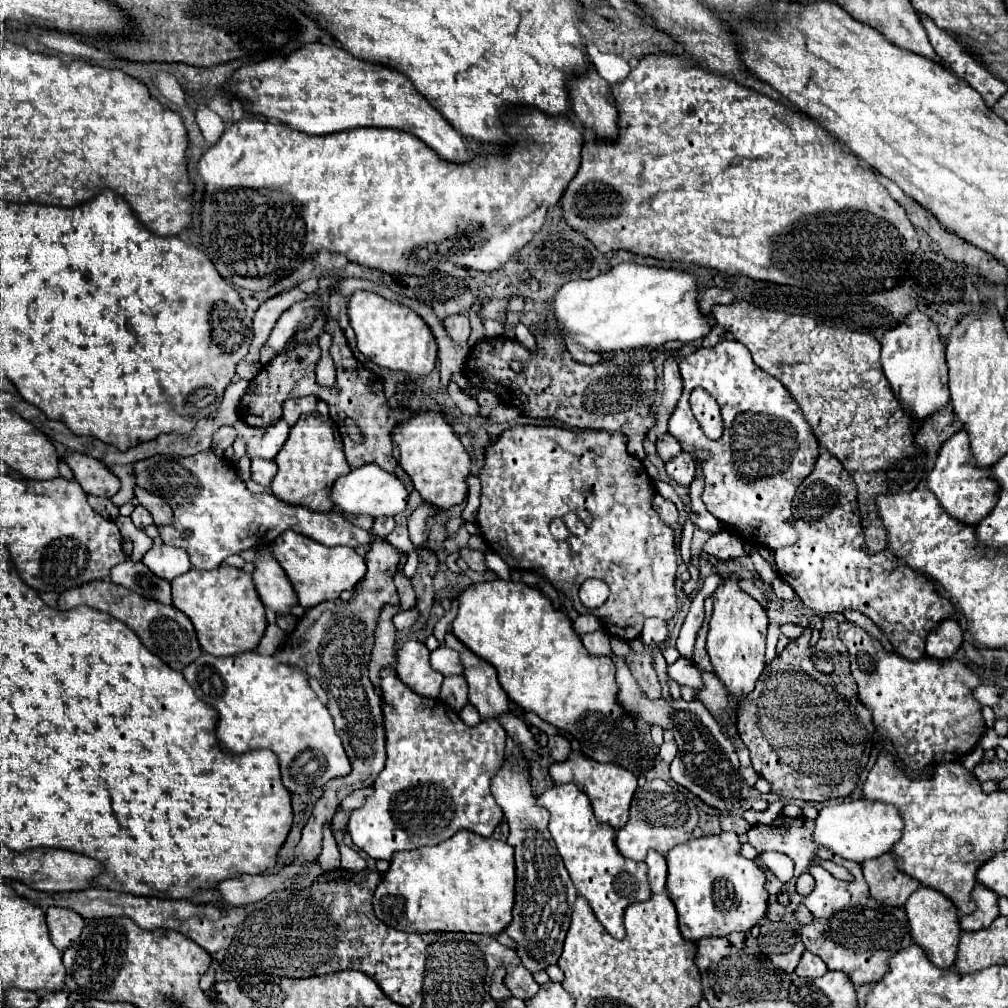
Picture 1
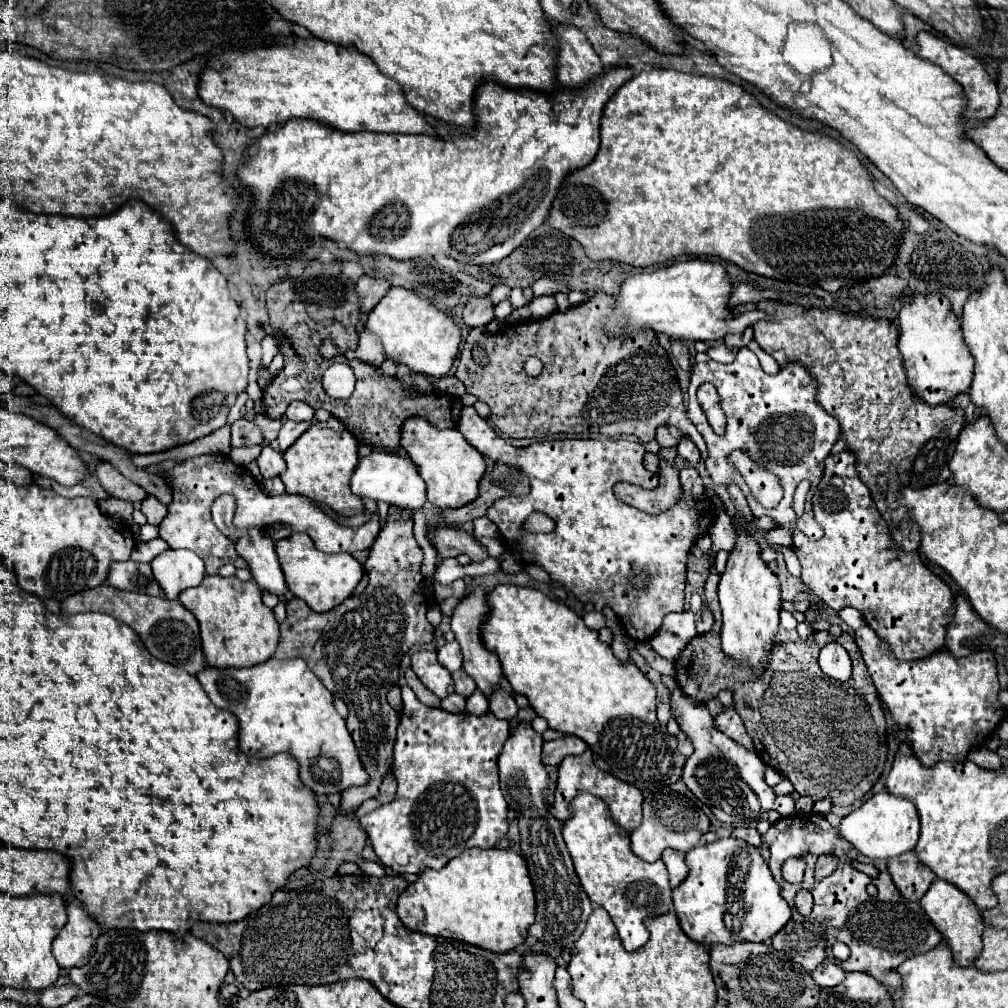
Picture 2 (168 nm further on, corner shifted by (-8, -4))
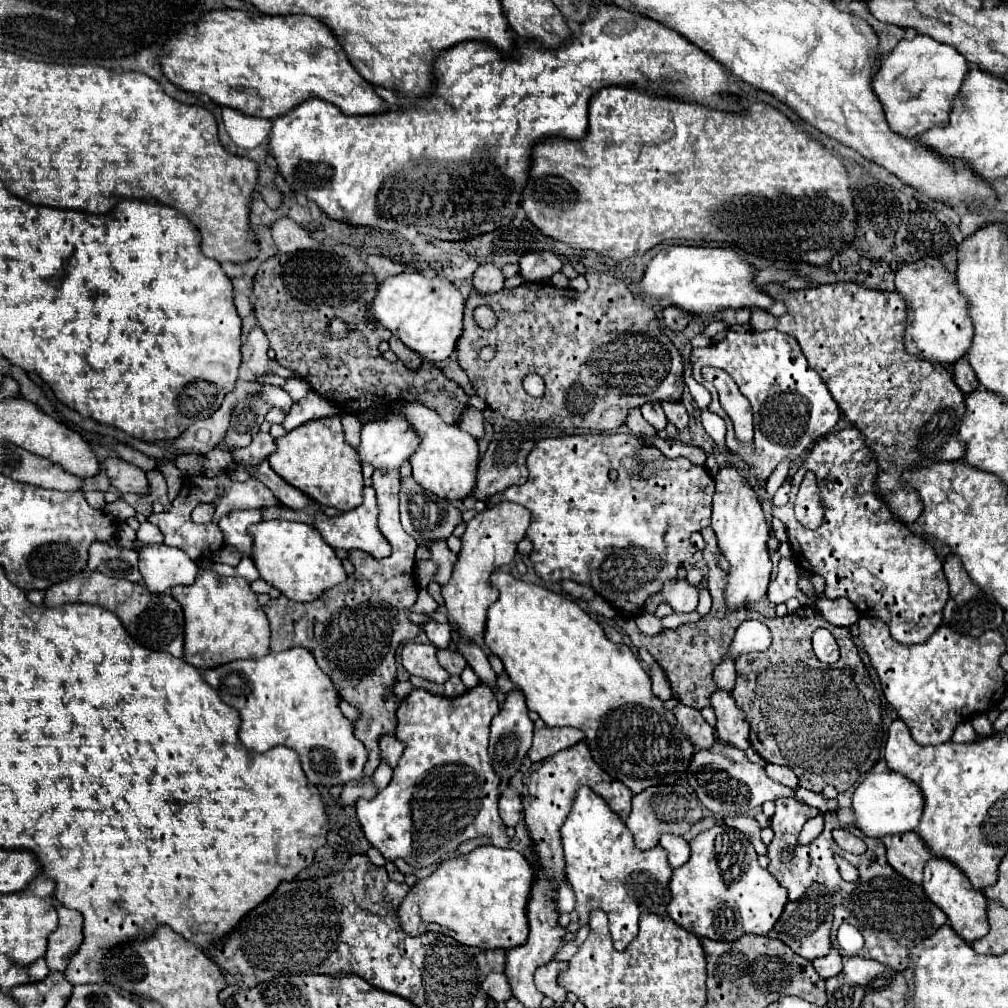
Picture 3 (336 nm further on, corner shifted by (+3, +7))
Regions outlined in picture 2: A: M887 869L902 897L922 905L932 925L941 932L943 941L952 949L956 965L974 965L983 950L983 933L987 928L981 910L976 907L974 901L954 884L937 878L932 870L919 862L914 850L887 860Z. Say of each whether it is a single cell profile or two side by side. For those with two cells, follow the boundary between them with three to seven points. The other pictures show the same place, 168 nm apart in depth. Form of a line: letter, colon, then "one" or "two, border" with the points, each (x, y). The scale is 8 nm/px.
A: two, border (936, 877), (927, 889), (919, 901)

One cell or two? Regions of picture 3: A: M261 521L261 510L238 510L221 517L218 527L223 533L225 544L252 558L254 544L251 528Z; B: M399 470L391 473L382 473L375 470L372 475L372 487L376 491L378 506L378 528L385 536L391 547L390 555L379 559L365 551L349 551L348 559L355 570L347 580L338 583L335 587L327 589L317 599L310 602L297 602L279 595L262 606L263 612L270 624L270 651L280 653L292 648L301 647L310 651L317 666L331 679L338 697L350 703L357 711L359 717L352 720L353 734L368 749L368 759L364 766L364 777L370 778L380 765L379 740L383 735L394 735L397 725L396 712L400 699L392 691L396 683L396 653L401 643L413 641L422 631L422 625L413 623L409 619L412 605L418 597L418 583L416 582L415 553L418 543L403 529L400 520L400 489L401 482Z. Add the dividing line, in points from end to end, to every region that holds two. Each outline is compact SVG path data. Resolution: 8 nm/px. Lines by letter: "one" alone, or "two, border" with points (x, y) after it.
A: one
B: one

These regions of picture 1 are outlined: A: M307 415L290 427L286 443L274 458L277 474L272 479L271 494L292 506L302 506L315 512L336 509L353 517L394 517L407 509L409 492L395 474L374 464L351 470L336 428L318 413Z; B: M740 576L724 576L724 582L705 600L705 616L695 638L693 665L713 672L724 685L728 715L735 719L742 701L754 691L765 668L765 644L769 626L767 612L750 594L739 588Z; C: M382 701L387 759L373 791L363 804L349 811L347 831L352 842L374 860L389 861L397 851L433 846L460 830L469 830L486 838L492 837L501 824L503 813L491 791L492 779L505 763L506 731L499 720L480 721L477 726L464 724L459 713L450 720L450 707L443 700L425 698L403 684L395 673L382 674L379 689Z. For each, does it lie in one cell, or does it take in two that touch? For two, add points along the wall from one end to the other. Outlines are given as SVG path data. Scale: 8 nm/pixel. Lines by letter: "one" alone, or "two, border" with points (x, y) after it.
A: two, border (351, 471), (341, 475), (331, 485), (329, 497), (335, 508)
B: two, border (712, 597), (712, 611), (708, 620), (705, 648), (713, 671)
C: one

